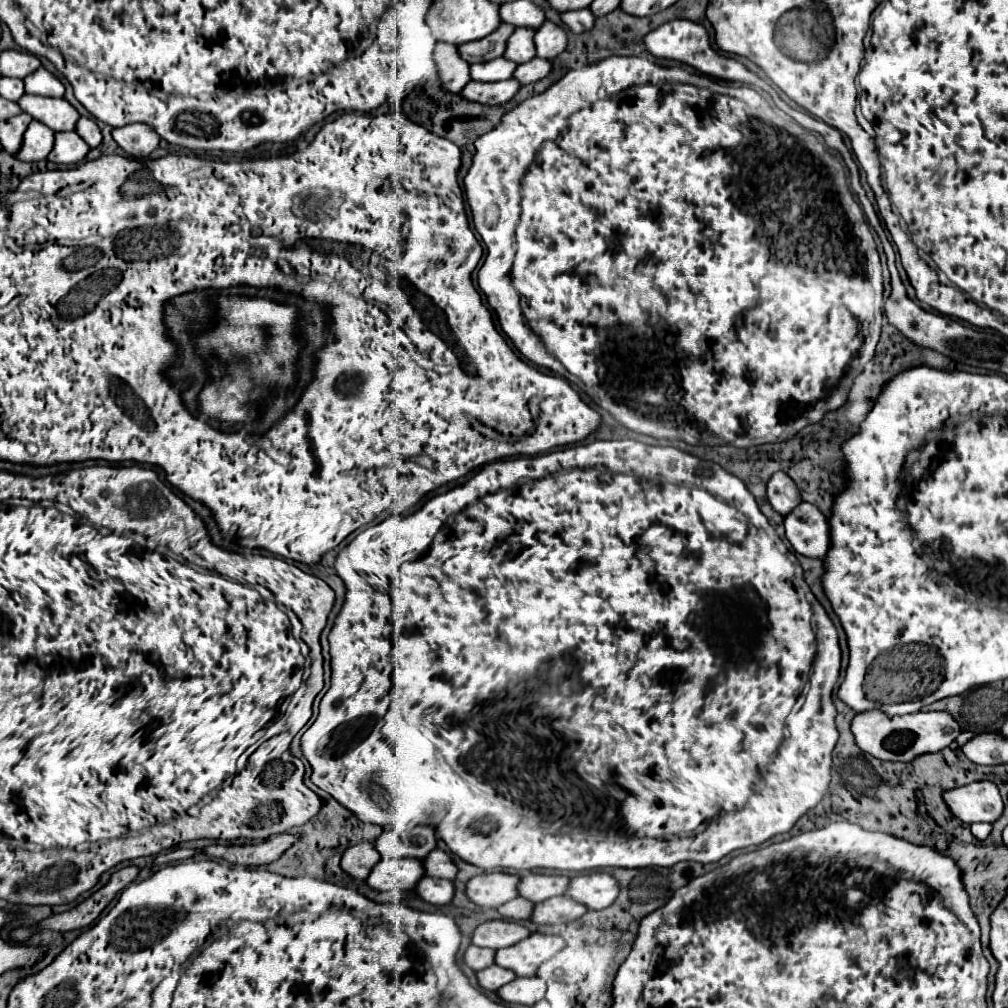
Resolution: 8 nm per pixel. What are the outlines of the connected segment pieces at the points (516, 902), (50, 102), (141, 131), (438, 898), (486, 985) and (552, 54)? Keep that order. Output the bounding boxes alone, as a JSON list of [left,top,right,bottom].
[[499,897,535,921],[19,95,81,131],[113,125,159,159],[417,877,455,905],[477,965,517,991],[535,21,569,59]]

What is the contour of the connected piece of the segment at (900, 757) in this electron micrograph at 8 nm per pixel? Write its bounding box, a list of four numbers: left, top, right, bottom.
[851,709,961,761]

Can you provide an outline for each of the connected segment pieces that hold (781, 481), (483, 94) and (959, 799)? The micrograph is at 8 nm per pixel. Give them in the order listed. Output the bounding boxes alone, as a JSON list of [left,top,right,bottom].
[[767,471,801,515],[461,79,521,105],[943,781,1003,823]]

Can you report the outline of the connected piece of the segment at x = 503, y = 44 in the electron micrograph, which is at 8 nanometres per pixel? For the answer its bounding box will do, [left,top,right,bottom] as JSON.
[459,23,517,63]

